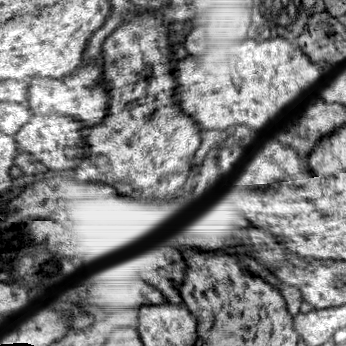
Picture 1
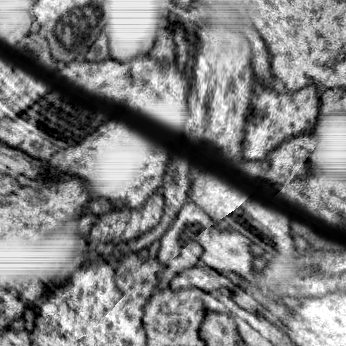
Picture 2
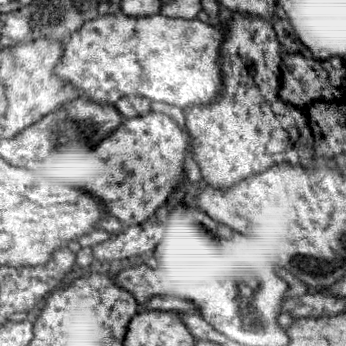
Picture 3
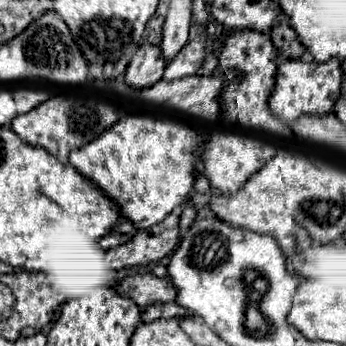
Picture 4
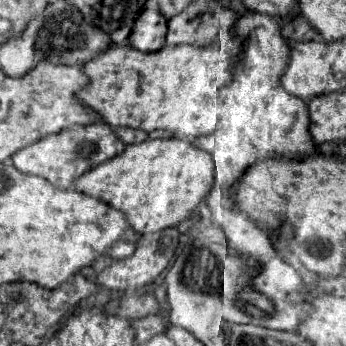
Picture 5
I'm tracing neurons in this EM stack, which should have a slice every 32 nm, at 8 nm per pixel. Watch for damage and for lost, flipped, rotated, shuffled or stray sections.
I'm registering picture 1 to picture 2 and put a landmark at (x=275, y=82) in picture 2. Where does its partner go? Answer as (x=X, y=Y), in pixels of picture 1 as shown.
(x=73, y=69)

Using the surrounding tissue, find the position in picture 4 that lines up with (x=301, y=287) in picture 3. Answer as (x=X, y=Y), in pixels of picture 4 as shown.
(x=306, y=239)

